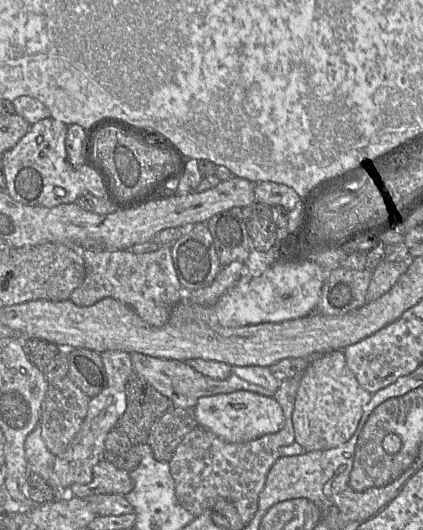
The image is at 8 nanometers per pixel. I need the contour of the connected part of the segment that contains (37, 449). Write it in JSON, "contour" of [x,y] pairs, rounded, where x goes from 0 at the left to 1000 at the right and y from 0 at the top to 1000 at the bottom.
{"contour":[[[95,794],[80,811],[61,825],[59,858],[69,891],[83,891],[109,906],[130,926],[132,940],[147,940],[161,926],[135,915],[135,898],[128,894],[130,858],[109,843],[97,825]]]}

